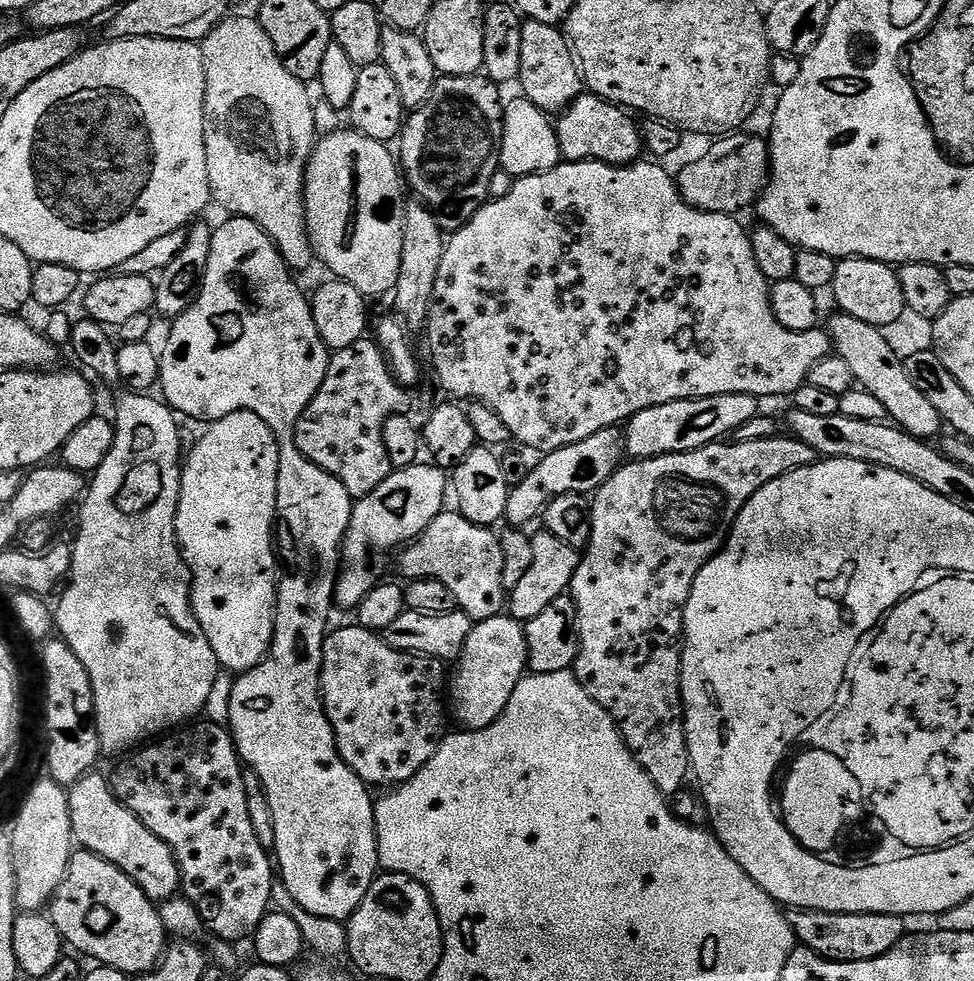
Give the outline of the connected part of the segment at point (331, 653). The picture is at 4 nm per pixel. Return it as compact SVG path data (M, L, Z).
M359 626L352 628L333 627L328 635L324 637L324 649L322 650L322 670L320 671L320 696L324 699L324 713L326 718L330 718L330 726L334 730L336 745L340 751L340 757L362 778L365 784L375 786L375 784L388 784L387 786L399 786L406 783L418 770L438 754L438 746L443 742L446 729L444 729L444 710L446 714L446 674L444 678L445 661L435 660L433 656L417 656L415 652L399 652L394 650L385 642L383 635L371 632Z

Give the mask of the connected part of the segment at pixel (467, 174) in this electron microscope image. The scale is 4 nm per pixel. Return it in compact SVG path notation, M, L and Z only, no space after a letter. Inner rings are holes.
M483 74L475 76L440 76L427 102L420 108L415 109L405 119L404 126L400 129L398 137L398 145L400 144L400 152L398 148L398 163L402 169L403 179L406 181L411 195L419 200L420 203L426 204L429 208L433 209L445 225L452 224L451 226L459 226L466 223L476 212L477 208L489 199L490 178L494 178L494 174L501 171L500 143L502 142L502 134L504 133L504 104L502 103L502 99L500 100L500 92L501 89Z

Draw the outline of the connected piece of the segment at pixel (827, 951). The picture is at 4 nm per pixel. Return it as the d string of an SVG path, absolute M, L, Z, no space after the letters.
M792 910L787 913L792 933L803 947L814 950L827 960L834 962L870 962L882 958L906 935L905 917L890 914L838 914L837 912L809 912Z

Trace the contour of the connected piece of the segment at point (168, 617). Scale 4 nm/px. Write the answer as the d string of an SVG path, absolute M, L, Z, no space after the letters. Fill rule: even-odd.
M129 391L124 395L128 396L122 397L116 404L114 446L110 446L110 454L106 454L106 462L102 462L102 466L98 466L98 470L91 477L86 488L86 495L79 505L79 508L81 507L80 529L77 530L76 540L74 539L72 544L72 571L63 589L64 597L61 598L60 605L55 605L54 608L54 624L59 635L70 646L70 650L78 654L82 666L86 666L90 674L90 686L96 707L96 732L100 736L100 751L107 755L108 752L112 756L117 755L116 757L131 753L137 746L177 726L187 725L193 718L199 717L206 706L206 698L210 698L210 690L214 690L216 675L222 670L214 650L210 650L210 642L206 642L206 634L202 634L202 626L192 609L192 575L184 561L184 554L180 551L179 544L176 543L176 511L180 501L180 473L182 471L180 428L176 425L177 413L173 412L163 399L156 397L155 400L155 395L134 391Z

